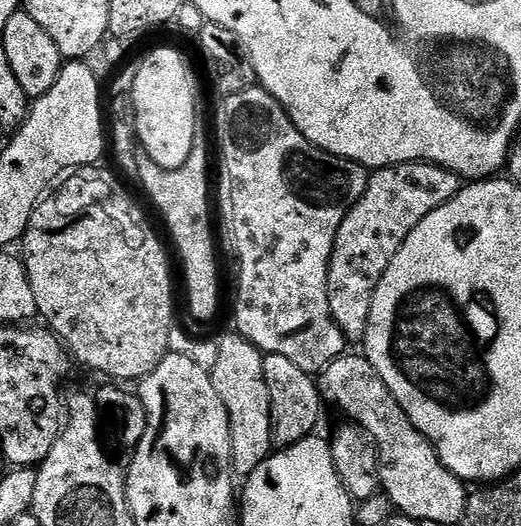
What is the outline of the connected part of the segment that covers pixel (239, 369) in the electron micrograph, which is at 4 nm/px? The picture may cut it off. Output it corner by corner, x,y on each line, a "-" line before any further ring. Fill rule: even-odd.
229,330
222,339
216,341
218,357
211,371
215,394
227,406
229,425
231,426
231,458
233,470
238,477
248,478
274,451
273,446
273,415
271,414
271,394
267,394
267,378
263,378
263,362
265,356
247,338
237,335
236,331

